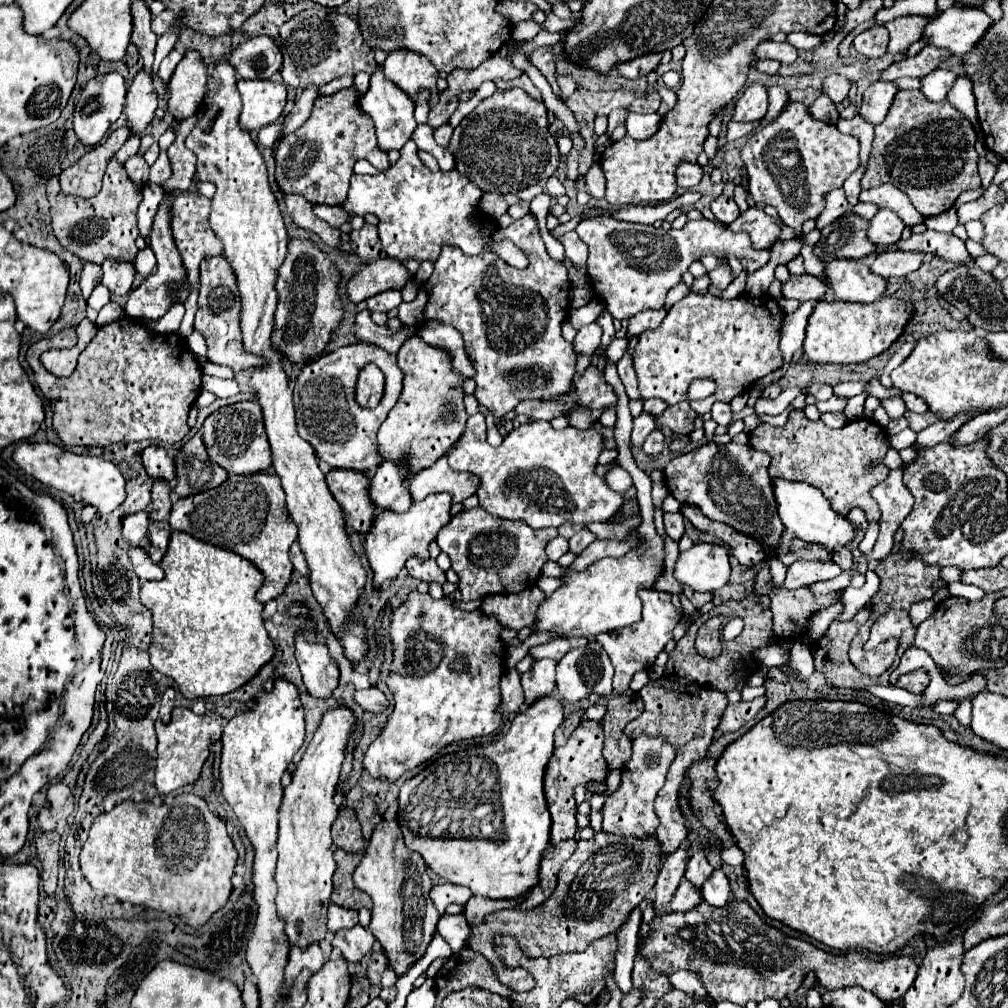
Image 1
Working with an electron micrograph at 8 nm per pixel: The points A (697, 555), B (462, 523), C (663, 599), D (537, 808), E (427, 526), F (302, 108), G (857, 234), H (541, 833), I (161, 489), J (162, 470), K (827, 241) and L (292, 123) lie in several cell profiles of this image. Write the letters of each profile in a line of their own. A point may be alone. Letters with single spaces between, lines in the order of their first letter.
A
B
C
D H
E
F L
G K
I
J

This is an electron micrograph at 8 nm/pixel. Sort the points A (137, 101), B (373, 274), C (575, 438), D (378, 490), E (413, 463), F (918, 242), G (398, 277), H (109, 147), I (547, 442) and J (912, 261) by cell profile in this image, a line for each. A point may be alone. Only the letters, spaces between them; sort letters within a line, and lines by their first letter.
A
B G
C I
D
E
F
H
J

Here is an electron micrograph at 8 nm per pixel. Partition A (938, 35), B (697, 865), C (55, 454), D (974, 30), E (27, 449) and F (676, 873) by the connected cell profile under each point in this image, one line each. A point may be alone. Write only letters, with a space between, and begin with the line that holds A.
A D
B
C E
F

